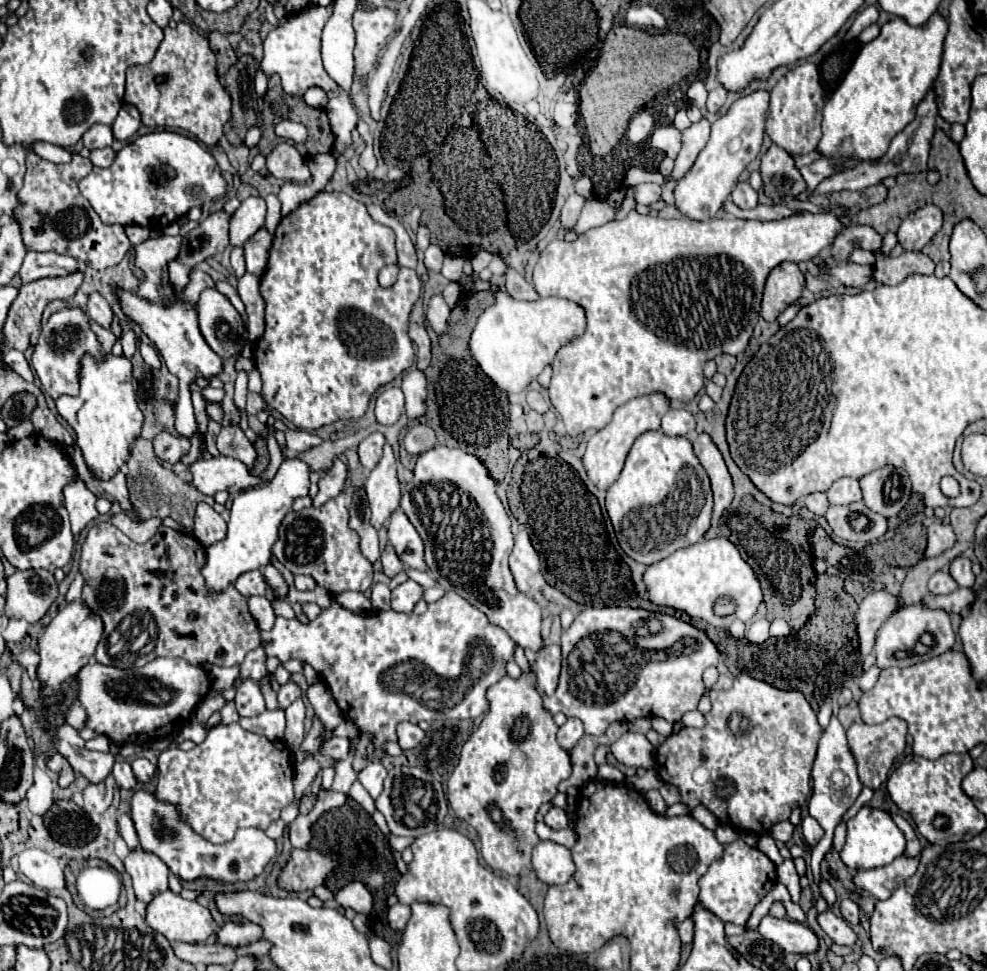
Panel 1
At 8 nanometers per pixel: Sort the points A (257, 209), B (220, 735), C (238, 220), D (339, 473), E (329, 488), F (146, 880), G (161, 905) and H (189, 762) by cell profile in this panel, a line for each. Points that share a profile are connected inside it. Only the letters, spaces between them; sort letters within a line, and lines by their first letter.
A C
B H
D E
F
G

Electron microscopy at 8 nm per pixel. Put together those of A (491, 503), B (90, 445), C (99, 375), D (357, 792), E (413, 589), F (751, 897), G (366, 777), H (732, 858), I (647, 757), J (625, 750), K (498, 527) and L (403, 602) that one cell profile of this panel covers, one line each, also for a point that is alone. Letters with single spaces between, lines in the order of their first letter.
A K
B C
D
E L
F H
G
I J

